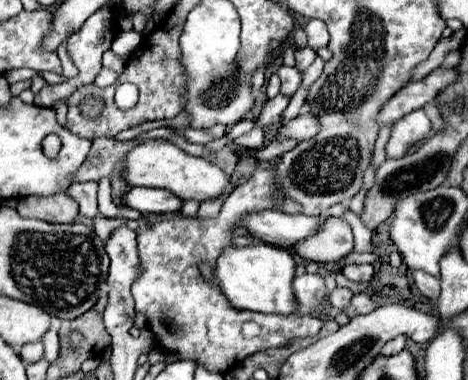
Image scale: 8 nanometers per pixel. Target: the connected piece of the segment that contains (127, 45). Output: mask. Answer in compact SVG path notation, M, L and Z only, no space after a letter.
M123 31L123 33L119 33L117 37L115 37L115 41L113 41L113 51L119 55L119 57L129 57L135 49L137 49L137 45L143 41L143 37L139 35L139 33L135 33L135 31Z

